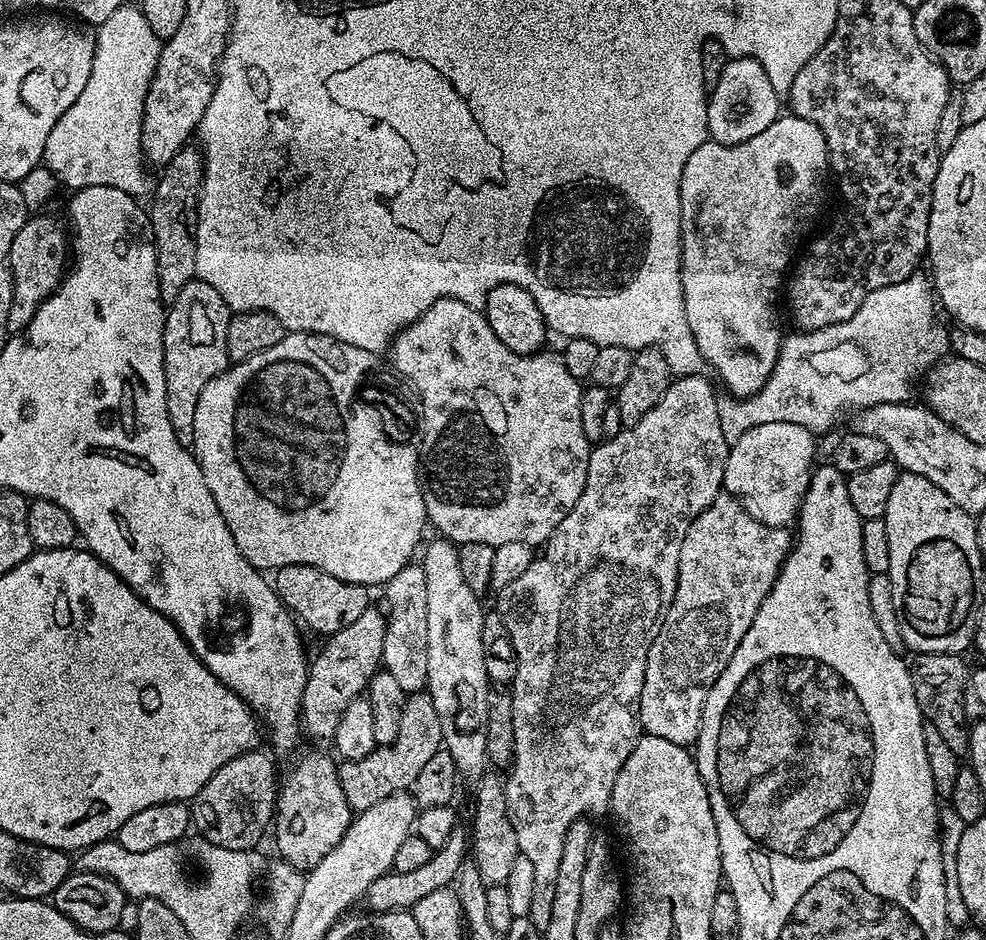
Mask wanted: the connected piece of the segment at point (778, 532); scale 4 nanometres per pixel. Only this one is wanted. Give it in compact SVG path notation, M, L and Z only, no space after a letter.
M727 494L717 496L716 501L710 507L702 510L702 514L698 514L698 518L694 518L694 522L690 526L690 530L686 530L686 538L682 542L682 554L678 558L678 582L674 590L674 598L668 604L662 617L662 623L646 658L646 674L644 675L642 694L640 695L640 727L647 735L666 738L666 742L674 742L675 744L685 746L695 745L698 734L700 733L702 710L704 709L706 698L710 694L714 682L722 674L722 670L726 670L726 666L730 662L734 650L738 650L738 646L742 642L746 630L750 630L750 626L754 622L754 618L758 614L762 602L768 597L770 590L774 586L774 582L778 578L780 567L784 564L784 559L788 557L788 553L792 551L793 547L794 536L788 528L767 528L762 522L755 520L735 496Z

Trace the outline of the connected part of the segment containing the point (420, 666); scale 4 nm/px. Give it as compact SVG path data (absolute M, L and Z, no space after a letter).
M416 562L405 563L394 578L383 585L386 607L386 638L382 642L382 668L398 681L406 693L425 691L426 678L426 574Z

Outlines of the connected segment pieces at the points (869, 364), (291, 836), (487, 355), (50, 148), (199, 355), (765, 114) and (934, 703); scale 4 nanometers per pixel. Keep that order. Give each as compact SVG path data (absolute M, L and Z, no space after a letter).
M917 270L913 276L894 286L874 290L874 294L870 294L866 302L858 306L854 318L846 318L846 322L813 332L796 330L793 336L785 335L778 362L762 390L747 398L719 401L718 418L722 422L722 434L726 442L731 446L738 438L742 438L742 434L746 434L746 430L754 430L754 426L766 426L766 422L794 422L802 425L807 432L821 434L835 426L836 415L843 408L859 410L879 404L905 403L911 397L908 395L912 392L912 379L915 376L923 377L928 369L945 359L950 348L949 333L936 325L932 304L934 308L934 292L929 277Z
M308 752L289 770L285 780L283 777L278 788L274 817L277 853L293 868L309 870L338 846L353 819L352 807L342 792L337 761L320 752Z
M449 296L434 302L430 310L423 312L412 324L406 325L392 341L390 357L392 356L392 364L396 367L397 374L405 376L412 383L413 390L420 395L420 460L418 456L418 464L423 469L420 472L420 499L428 515L427 523L433 524L440 531L437 533L443 539L451 540L457 546L466 542L486 542L493 548L502 546L506 542L522 542L540 546L552 537L552 532L558 526L558 522L562 522L562 518L566 518L566 514L570 514L570 510L578 502L586 486L590 451L590 442L582 430L582 398L580 397L582 384L570 374L570 370L566 370L564 361L559 355L544 355L514 354L514 350L506 347L498 338L498 334L490 330L490 322L481 309L466 306L466 302L458 302Z
M128 2L121 3L118 10L114 10L114 14L110 14L110 18L106 18L106 22L102 22L95 29L96 49L94 50L94 58L91 62L90 78L86 78L86 86L82 86L82 94L78 94L78 98L74 104L70 106L70 110L66 110L66 114L62 114L62 118L58 118L58 122L54 126L54 130L50 130L50 135L46 138L46 146L44 147L43 167L52 171L57 181L64 187L68 186L70 190L79 190L89 188L90 186L114 186L114 190L126 190L126 194L137 198L144 198L150 192L150 180L148 184L148 172L144 151L142 150L142 118L144 117L144 103L146 102L146 94L150 82L154 78L154 70L158 66L158 58L160 57L160 49L162 41L160 37L154 34L154 30L150 30L150 22L146 22L144 13L139 7L128 5Z
M199 278L186 282L178 298L167 305L164 318L166 410L170 414L170 426L174 426L174 438L178 438L186 449L191 449L194 442L194 413L198 410L202 390L206 390L209 382L229 367L226 326L232 315L222 294Z
M742 59L737 63L731 63L719 69L720 77L716 85L711 85L708 101L708 134L717 144L731 144L734 138L749 140L754 134L762 134L766 126L776 121L782 112L782 100L777 96L774 86L770 86L770 78L766 78L766 70L762 70L760 63L753 59Z
M926 652L915 657L916 665L911 665L914 698L920 713L930 726L938 729L938 735L946 741L946 746L961 758L968 754L969 718L963 706L963 688L970 677L970 668L964 665L965 657L951 652Z

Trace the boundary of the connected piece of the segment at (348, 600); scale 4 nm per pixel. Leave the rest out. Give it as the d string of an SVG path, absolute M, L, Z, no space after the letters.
M309 564L282 566L275 569L274 576L276 594L285 608L305 629L308 627L314 632L321 632L321 637L324 638L350 626L350 622L355 622L361 614L366 614L370 606L369 589L365 585L334 578L334 574L326 574L321 568Z

